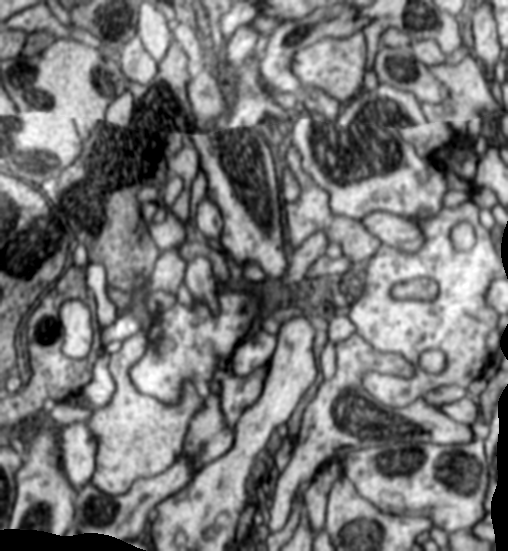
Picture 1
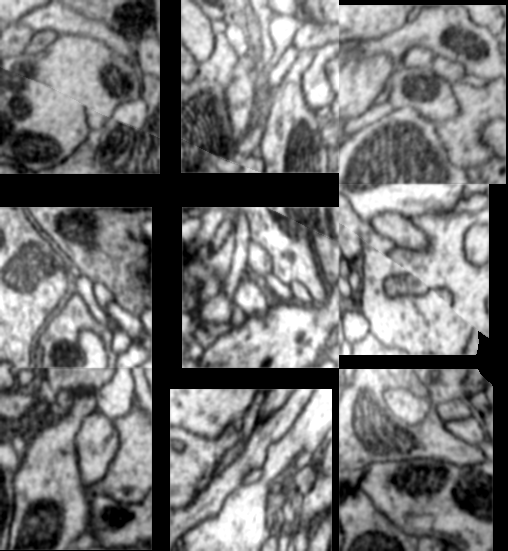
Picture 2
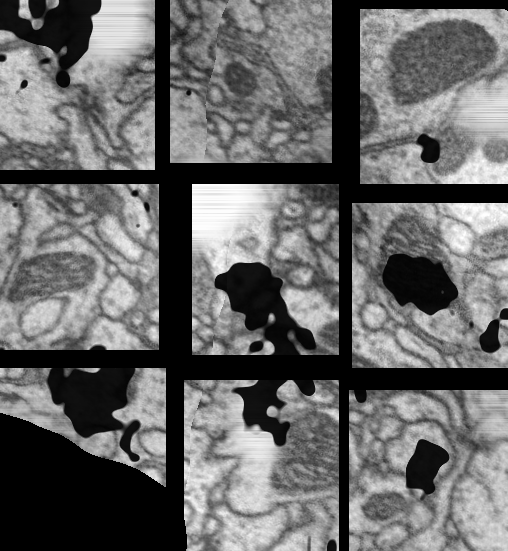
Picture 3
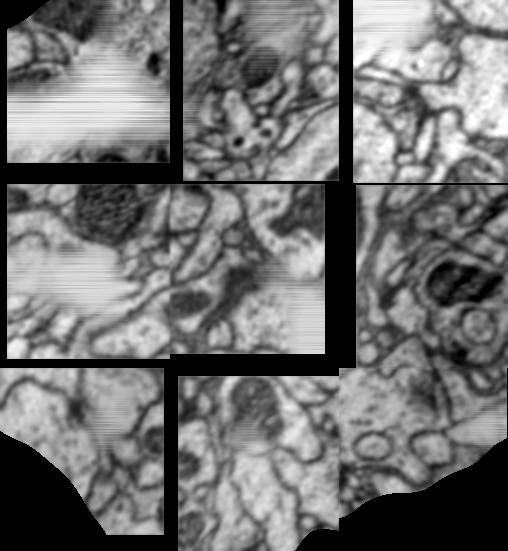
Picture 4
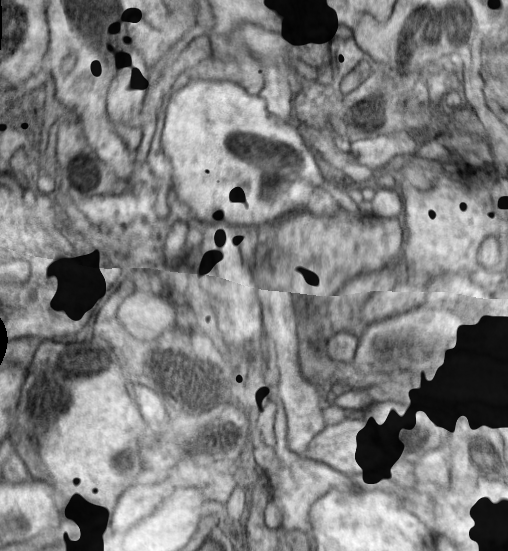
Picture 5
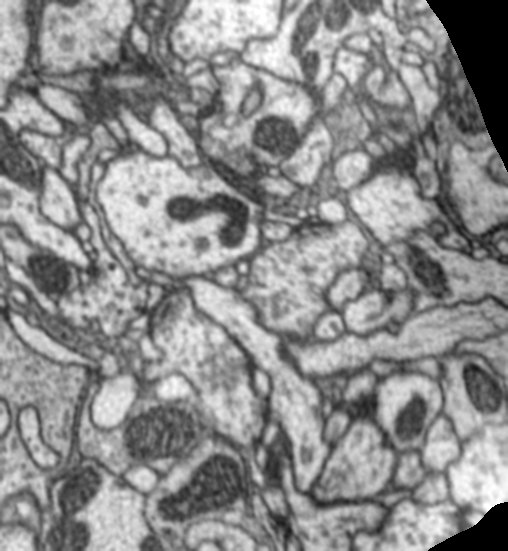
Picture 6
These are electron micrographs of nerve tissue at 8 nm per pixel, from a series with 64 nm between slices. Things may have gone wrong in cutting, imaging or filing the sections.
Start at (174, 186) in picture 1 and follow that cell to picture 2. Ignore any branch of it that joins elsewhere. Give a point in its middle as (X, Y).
(221, 232)

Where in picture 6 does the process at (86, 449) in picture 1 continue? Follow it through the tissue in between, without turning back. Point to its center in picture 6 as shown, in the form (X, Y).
(57, 202)

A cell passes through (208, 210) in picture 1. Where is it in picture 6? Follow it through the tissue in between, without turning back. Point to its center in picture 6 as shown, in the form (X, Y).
(226, 277)

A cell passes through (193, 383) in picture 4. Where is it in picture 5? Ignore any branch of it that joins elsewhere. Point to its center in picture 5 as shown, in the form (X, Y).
(351, 398)

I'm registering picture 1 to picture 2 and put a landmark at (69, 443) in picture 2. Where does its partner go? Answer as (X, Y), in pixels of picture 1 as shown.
(58, 440)

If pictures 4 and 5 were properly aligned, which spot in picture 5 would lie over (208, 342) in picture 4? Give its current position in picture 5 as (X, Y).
(347, 360)

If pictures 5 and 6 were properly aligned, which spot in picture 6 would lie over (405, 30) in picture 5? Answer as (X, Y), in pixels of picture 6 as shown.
(301, 31)

